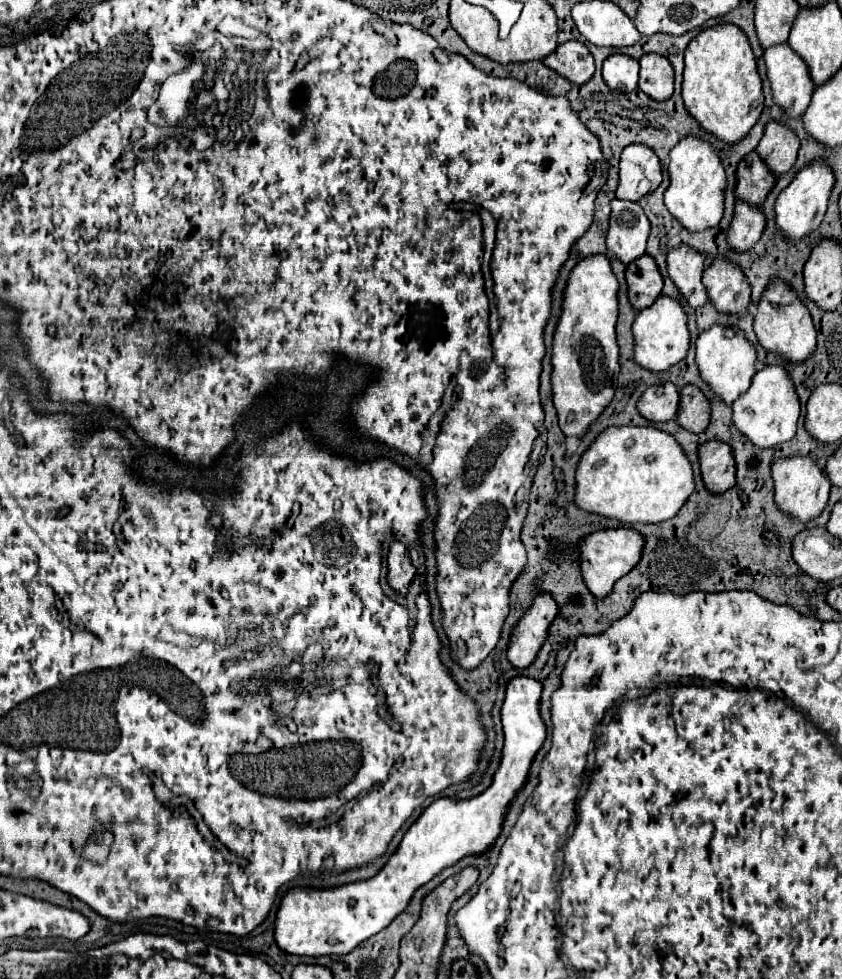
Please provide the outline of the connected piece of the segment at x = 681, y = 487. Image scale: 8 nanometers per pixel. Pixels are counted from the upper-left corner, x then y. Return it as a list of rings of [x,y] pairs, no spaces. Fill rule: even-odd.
[[[611,426],[591,442],[577,464],[575,506],[623,524],[655,524],[673,518],[693,488],[691,464],[671,434],[651,426]]]

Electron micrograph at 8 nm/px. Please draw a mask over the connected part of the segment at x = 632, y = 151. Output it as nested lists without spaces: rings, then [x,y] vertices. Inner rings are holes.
[[[631,144],[621,152],[619,160],[619,186],[617,186],[617,198],[619,200],[641,200],[637,188],[639,182],[647,178],[651,182],[651,192],[661,184],[661,164],[657,154],[643,146],[643,144]]]

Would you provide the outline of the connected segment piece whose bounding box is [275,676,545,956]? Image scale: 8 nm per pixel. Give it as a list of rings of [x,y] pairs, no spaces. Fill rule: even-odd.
[[[515,676],[509,680],[501,706],[505,736],[501,762],[485,792],[467,800],[441,798],[429,804],[417,822],[405,832],[397,852],[375,878],[331,890],[289,890],[281,900],[275,922],[275,940],[279,948],[297,956],[345,956],[357,948],[357,944],[385,930],[387,922],[395,920],[395,916],[405,910],[419,886],[447,866],[459,862],[463,856],[485,852],[499,836],[503,814],[515,792],[523,786],[529,766],[545,742],[545,724],[539,714],[541,688],[543,686],[537,680],[527,676]]]

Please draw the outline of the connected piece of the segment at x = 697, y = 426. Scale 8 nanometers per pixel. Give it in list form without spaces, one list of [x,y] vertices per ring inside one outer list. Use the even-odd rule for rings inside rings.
[[[697,386],[681,388],[681,408],[677,410],[677,422],[693,432],[701,434],[709,424],[709,402]]]

